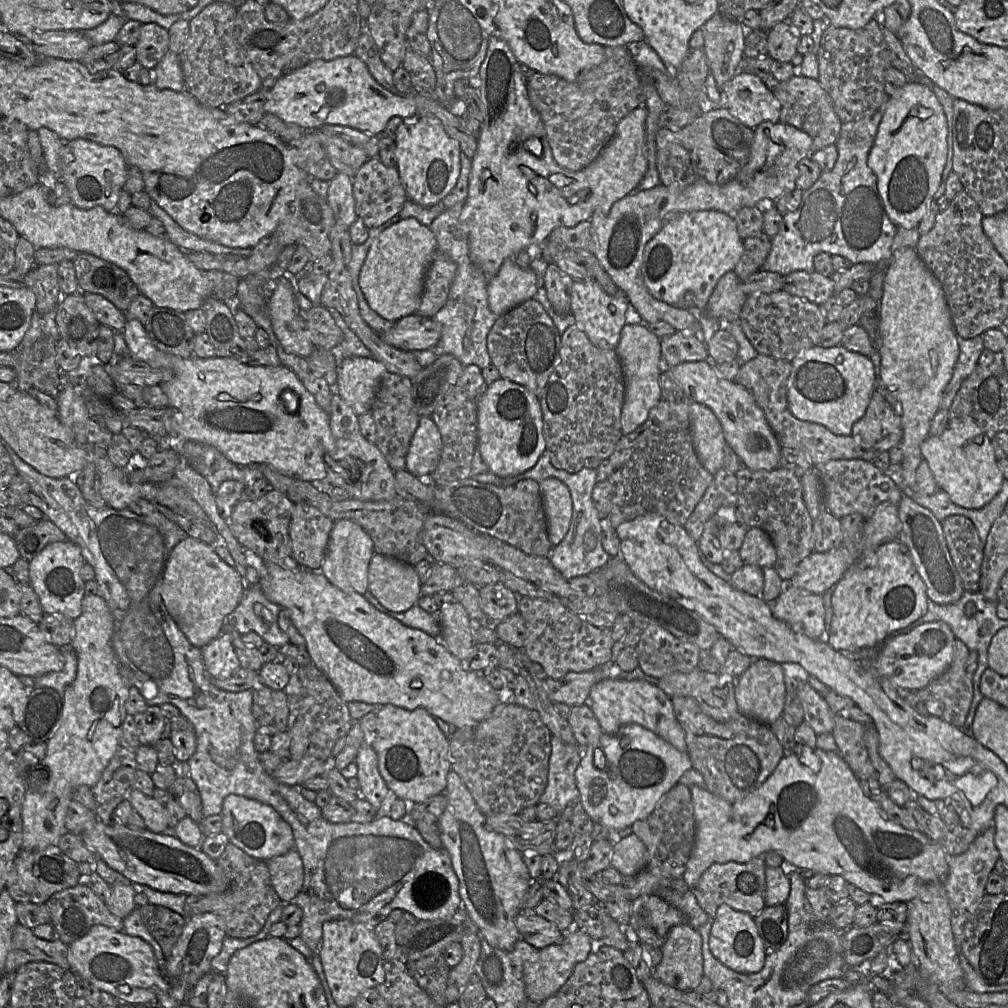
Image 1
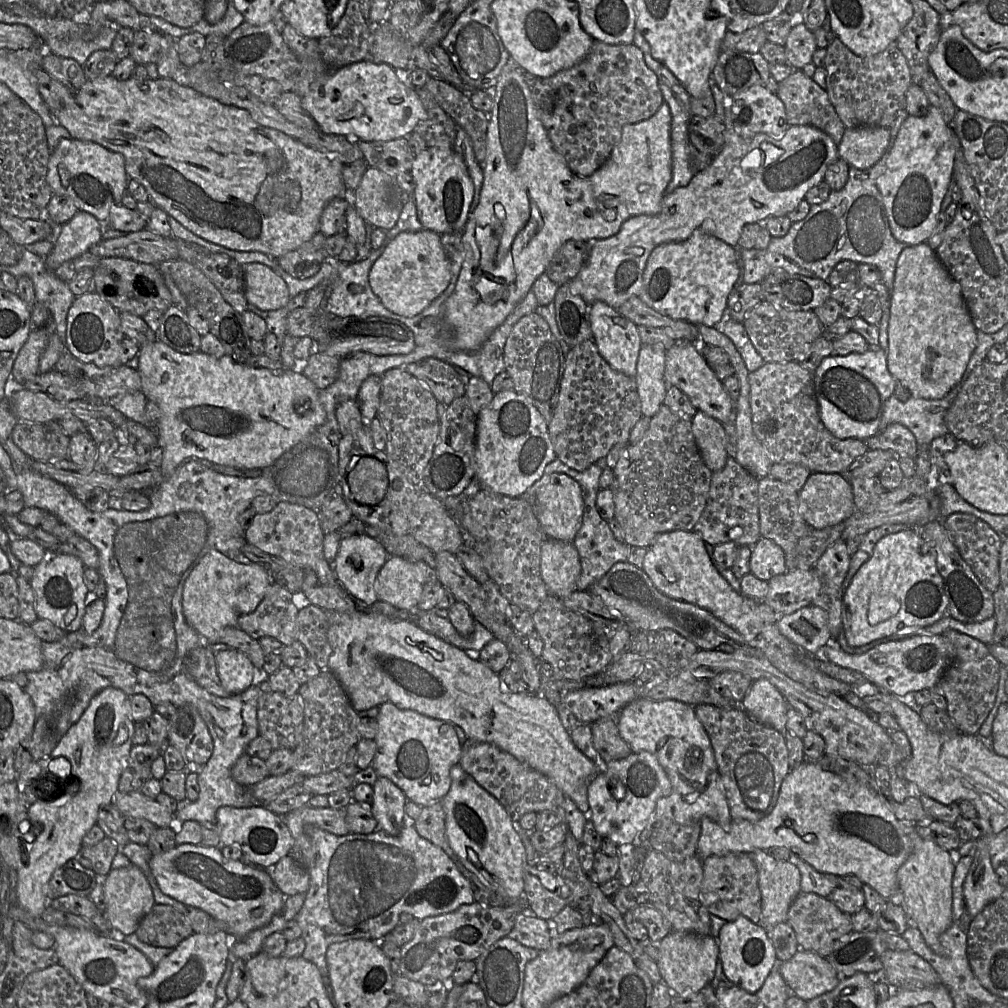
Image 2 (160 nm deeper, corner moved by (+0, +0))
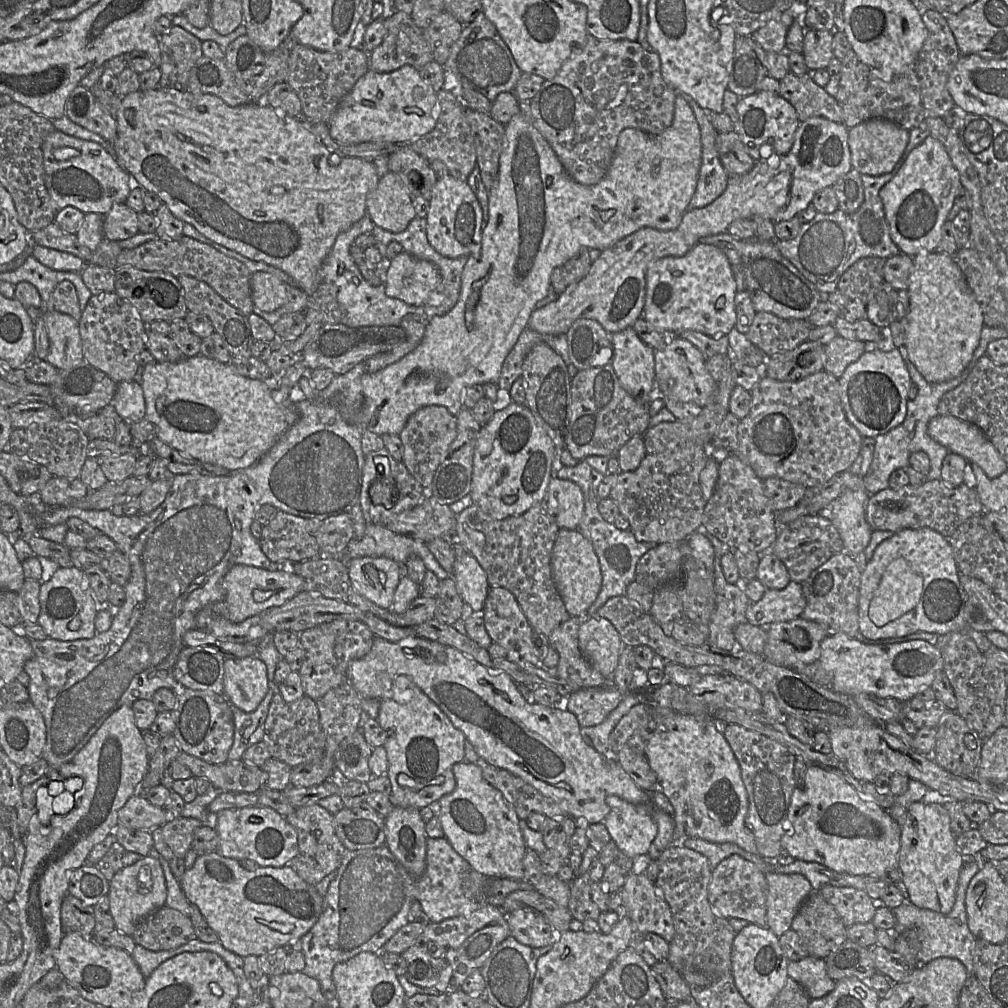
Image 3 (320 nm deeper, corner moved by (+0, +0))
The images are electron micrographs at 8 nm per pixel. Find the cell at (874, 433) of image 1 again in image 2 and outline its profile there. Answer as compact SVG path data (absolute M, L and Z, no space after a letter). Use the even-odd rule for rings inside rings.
M892 423L881 429L876 435L864 440L869 449L890 450L896 456L914 458L918 445L914 434L899 423Z

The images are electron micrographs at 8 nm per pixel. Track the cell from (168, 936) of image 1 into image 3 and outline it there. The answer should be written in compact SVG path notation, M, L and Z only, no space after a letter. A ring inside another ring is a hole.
M166 905L141 920L132 936L136 944L151 951L172 950L197 939L191 919Z

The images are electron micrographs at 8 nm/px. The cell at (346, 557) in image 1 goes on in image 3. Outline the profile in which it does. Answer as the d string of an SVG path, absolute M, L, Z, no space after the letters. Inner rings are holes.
M357 557L347 561L351 583L355 590L378 605L389 609L402 577L402 566L387 557Z

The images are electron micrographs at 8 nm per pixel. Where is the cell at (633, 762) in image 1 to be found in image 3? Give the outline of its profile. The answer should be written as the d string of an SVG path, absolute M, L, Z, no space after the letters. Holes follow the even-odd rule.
M609 796L610 811L604 825L617 848L631 859L647 855L657 835L649 805L636 805L617 796Z

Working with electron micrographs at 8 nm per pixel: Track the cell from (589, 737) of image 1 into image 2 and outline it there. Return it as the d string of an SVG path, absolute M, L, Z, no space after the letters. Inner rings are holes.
M603 718L591 724L593 746L607 763L629 756L633 751L621 737L616 719Z

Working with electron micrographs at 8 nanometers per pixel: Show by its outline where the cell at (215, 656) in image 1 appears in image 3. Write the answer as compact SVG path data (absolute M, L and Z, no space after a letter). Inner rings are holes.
M257 656L224 660L224 695L230 704L250 713L269 690L267 667Z

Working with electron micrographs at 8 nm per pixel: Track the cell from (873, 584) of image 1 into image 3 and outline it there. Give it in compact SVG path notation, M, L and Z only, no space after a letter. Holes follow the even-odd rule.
M928 527L895 532L876 547L862 571L858 599L861 634L881 640L915 632L966 632L980 651L987 651L992 644L985 633L967 626L966 593L959 574L947 537Z

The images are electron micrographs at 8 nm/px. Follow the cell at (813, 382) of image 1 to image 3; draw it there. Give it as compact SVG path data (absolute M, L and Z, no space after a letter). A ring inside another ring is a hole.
M865 342L866 351L861 357L849 364L843 375L838 378L840 400L848 421L859 431L863 438L885 434L899 426L907 414L908 390L912 383L907 366L899 349L882 351L877 347L877 342Z

